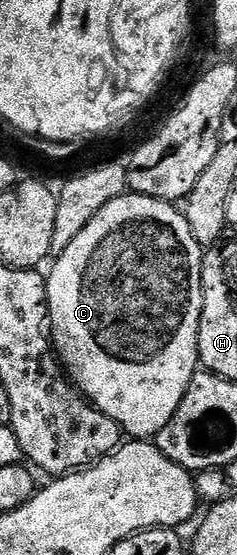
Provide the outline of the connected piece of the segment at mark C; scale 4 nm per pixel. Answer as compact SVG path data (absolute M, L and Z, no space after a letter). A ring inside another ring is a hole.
M127 191L121 197L112 199L94 217L88 225L72 241L63 253L57 254L58 262L54 270L46 277L46 302L50 308L50 328L48 330L55 354L71 382L79 393L104 415L108 415L122 428L123 434L134 439L154 439L164 427L178 414L182 400L186 398L188 387L194 374L199 372L198 332L200 331L200 315L204 295L202 294L202 254L203 246L192 235L192 227L188 227L185 212L177 204L161 201L155 197L145 197L133 191Z

